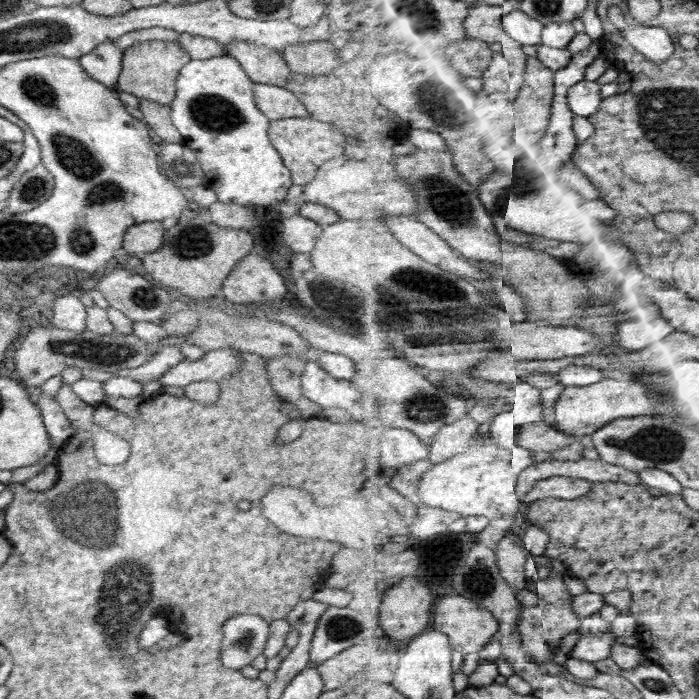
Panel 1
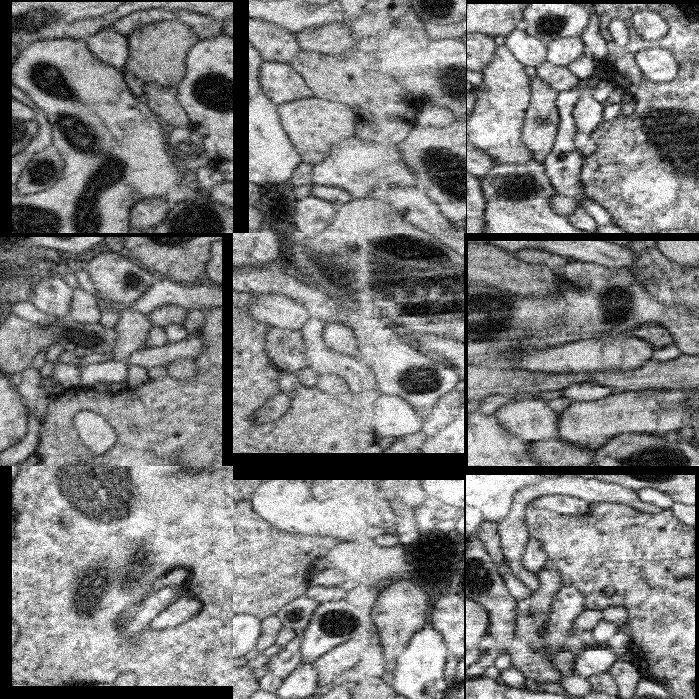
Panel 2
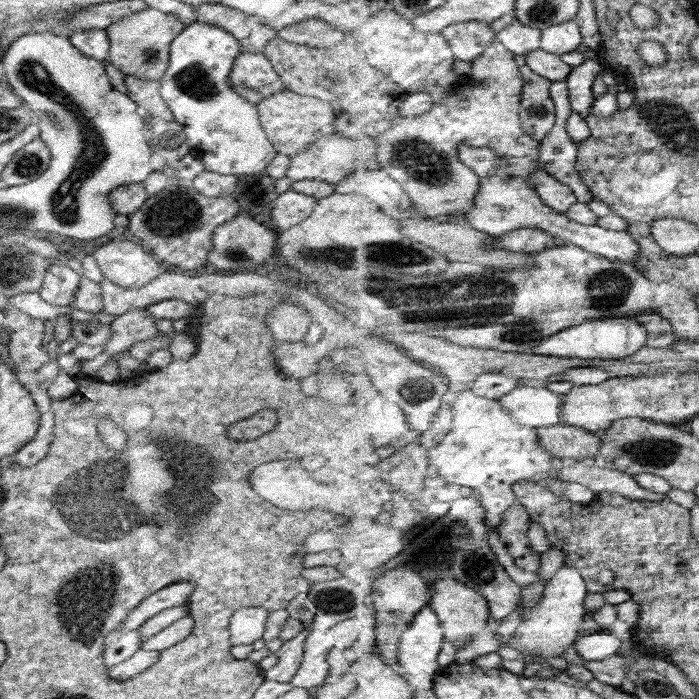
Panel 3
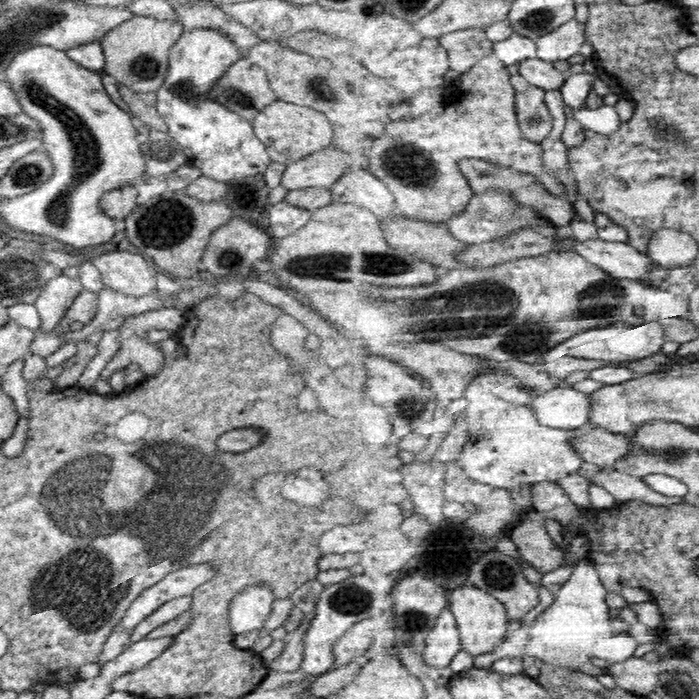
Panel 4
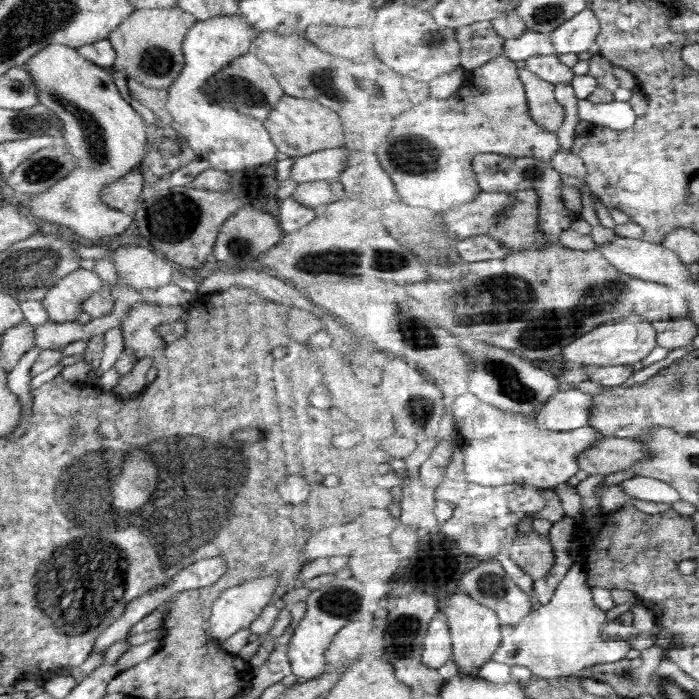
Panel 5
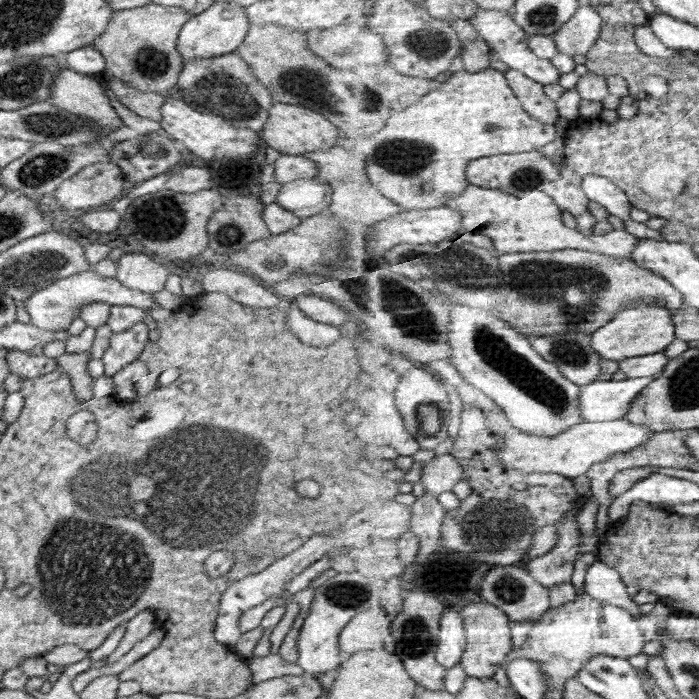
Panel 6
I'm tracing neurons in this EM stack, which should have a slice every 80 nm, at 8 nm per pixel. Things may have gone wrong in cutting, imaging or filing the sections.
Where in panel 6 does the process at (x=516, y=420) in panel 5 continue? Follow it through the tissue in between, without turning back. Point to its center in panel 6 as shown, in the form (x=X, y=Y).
(x=574, y=453)

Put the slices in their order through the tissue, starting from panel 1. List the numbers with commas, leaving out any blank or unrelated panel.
1, 2, 3, 4, 5, 6

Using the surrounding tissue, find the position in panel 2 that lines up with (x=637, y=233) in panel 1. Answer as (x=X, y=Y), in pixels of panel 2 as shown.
(x=643, y=259)

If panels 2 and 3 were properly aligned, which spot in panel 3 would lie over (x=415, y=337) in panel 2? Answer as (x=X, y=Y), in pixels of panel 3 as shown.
(x=412, y=345)

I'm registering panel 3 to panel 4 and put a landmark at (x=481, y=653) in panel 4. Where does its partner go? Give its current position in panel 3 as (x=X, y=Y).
(x=464, y=651)

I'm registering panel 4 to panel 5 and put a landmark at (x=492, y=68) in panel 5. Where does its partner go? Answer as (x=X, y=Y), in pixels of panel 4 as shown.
(x=481, y=72)

